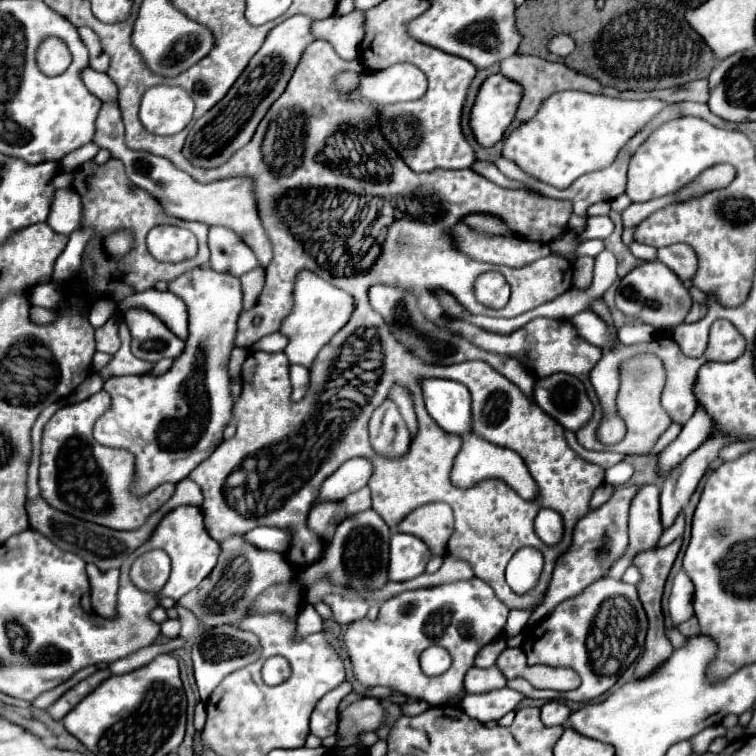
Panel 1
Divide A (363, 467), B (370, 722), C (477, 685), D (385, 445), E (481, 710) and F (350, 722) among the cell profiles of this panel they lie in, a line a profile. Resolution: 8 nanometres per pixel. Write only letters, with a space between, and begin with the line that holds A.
A
B F
C
D
E

